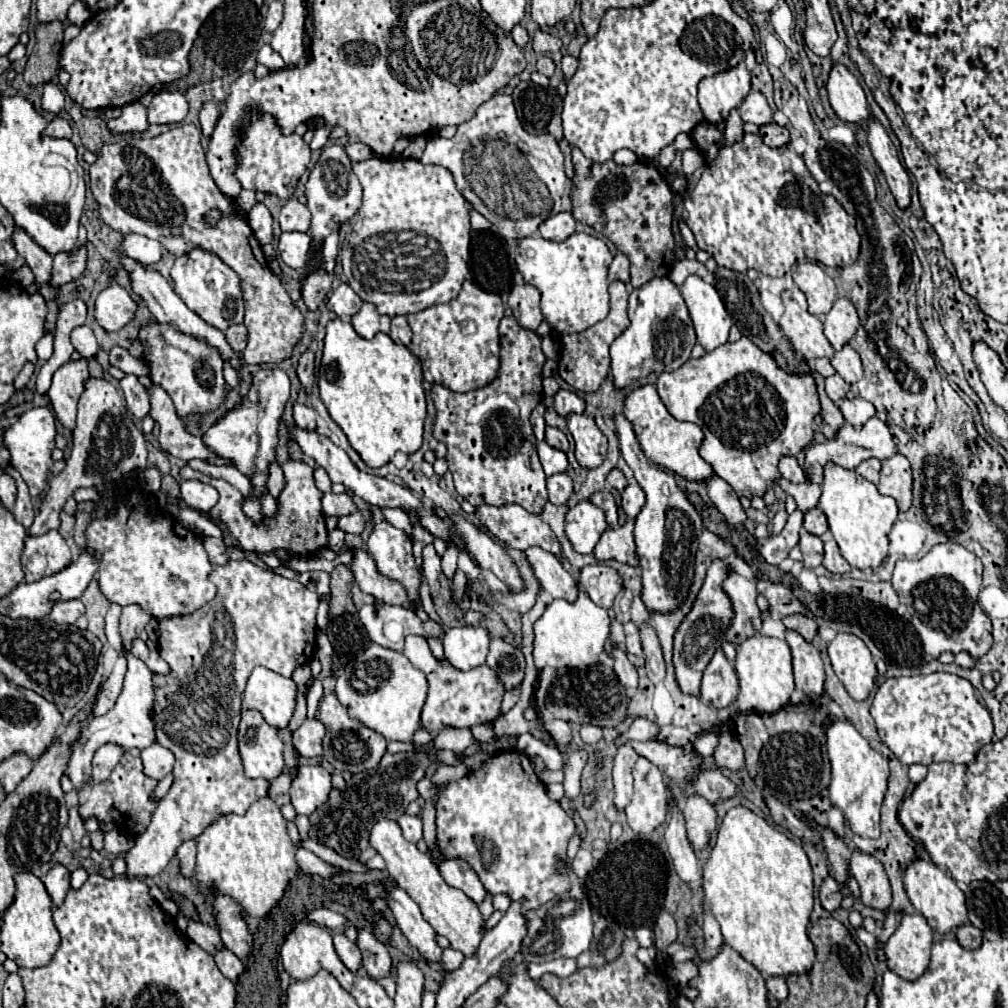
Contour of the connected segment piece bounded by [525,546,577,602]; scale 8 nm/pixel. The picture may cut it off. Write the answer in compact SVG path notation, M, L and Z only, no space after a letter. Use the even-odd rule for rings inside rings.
M539 546L527 548L525 554L545 592L549 592L553 598L561 598L569 602L577 600L577 582L553 554L545 552Z

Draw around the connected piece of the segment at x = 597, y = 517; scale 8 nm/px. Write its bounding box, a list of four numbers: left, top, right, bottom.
[565,500,607,554]

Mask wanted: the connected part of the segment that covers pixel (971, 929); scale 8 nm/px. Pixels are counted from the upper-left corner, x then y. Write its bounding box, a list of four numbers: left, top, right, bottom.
[955,924,983,950]

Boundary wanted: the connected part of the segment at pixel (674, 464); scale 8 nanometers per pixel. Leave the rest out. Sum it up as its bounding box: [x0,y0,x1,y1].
[623,384,713,482]

